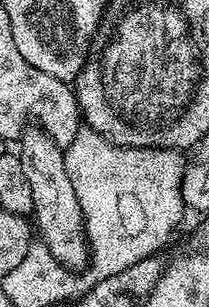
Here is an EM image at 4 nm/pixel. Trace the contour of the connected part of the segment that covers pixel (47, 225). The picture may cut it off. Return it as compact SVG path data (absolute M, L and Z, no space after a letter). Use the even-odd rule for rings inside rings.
M38 126L28 127L27 131L21 137L21 159L24 163L25 178L29 178L29 194L31 195L31 210L33 213L33 224L41 235L42 243L46 244L47 249L53 254L57 263L64 266L75 266L71 264L86 265L89 260L89 249L87 246L87 237L83 226L83 215L81 214L80 203L77 202L77 194L73 191L73 182L69 182L67 173L67 161L65 159L64 149L59 148L44 134L42 128Z

